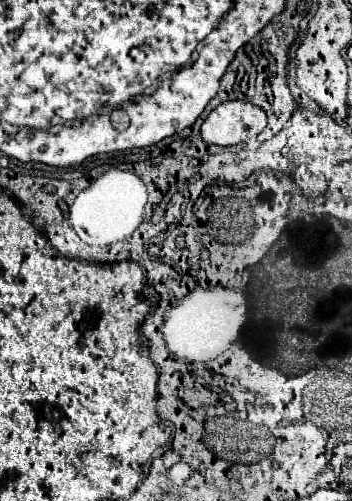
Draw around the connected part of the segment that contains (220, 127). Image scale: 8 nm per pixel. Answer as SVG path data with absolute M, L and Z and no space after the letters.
M223 102L201 124L201 136L209 144L233 146L257 136L267 124L265 112L251 102Z

